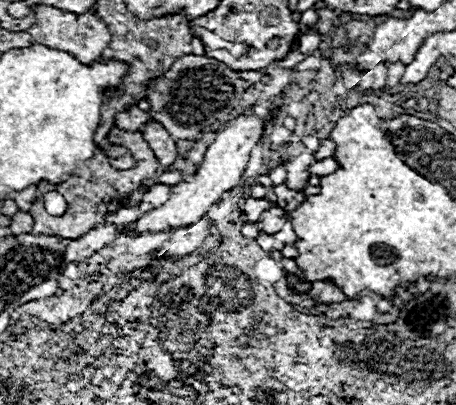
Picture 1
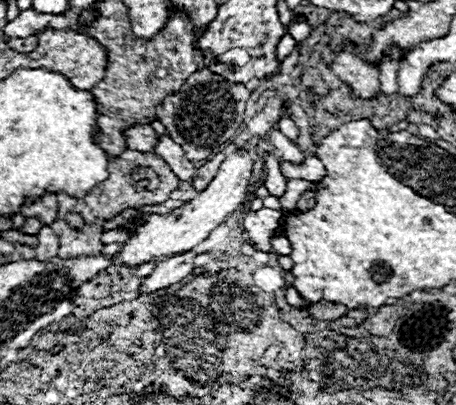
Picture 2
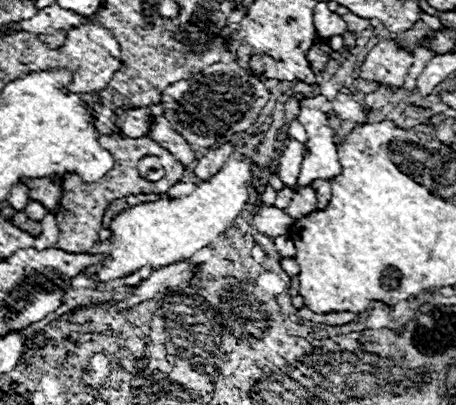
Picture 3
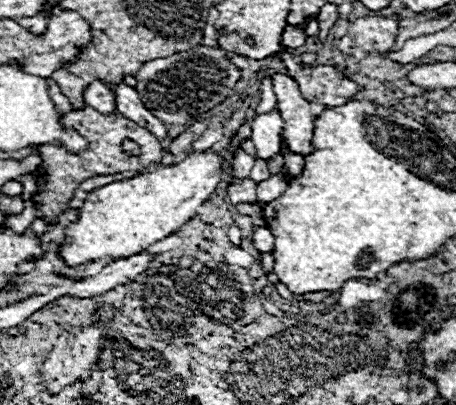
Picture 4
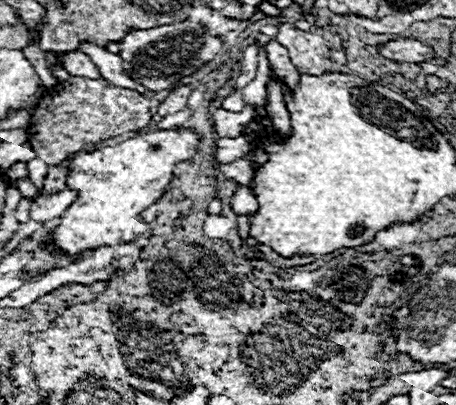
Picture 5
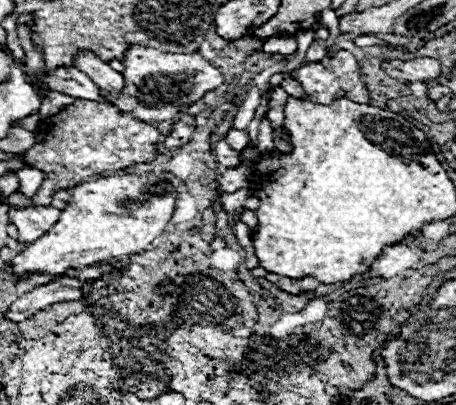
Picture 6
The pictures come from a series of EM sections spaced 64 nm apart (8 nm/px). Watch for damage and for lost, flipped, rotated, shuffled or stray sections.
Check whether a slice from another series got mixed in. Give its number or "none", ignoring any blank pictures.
none

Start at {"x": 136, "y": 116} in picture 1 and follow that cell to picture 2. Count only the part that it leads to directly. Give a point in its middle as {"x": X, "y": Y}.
{"x": 143, "y": 139}

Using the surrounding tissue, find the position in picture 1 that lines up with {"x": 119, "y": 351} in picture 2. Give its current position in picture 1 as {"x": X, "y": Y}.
{"x": 110, "y": 323}

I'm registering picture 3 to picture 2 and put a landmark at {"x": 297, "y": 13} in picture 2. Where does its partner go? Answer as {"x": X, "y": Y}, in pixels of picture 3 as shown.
{"x": 336, "y": 24}

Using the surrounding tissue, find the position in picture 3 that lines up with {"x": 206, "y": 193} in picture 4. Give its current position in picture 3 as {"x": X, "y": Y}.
{"x": 228, "y": 212}

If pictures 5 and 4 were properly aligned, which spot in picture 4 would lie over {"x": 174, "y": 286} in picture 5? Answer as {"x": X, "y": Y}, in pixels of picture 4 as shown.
{"x": 171, "y": 298}

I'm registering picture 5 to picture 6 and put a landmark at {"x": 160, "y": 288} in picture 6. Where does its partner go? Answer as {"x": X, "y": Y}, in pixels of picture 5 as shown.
{"x": 162, "y": 275}

